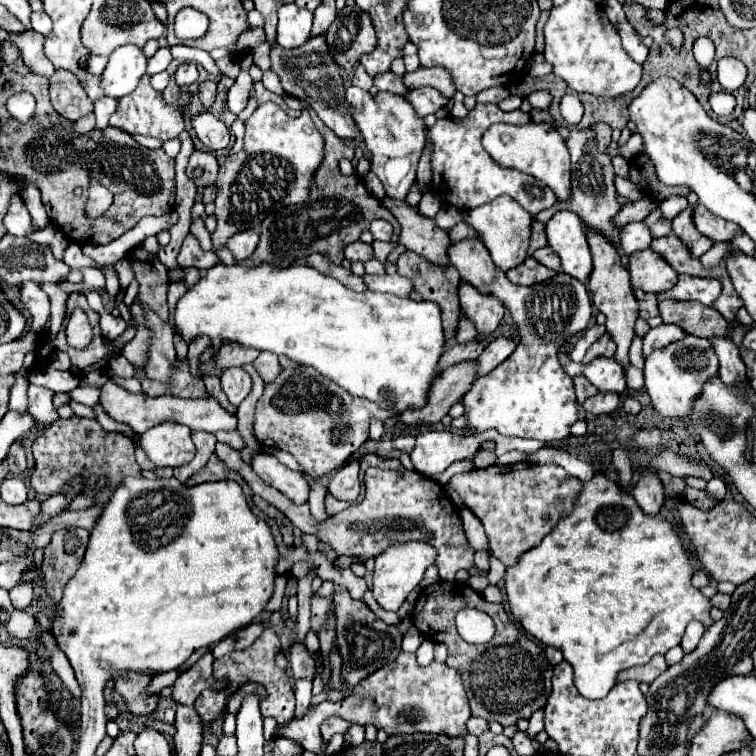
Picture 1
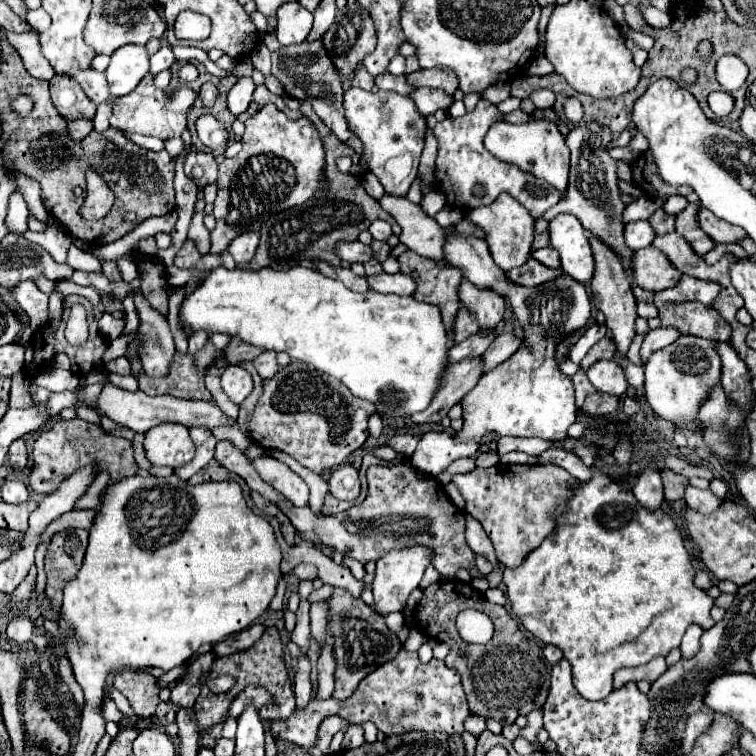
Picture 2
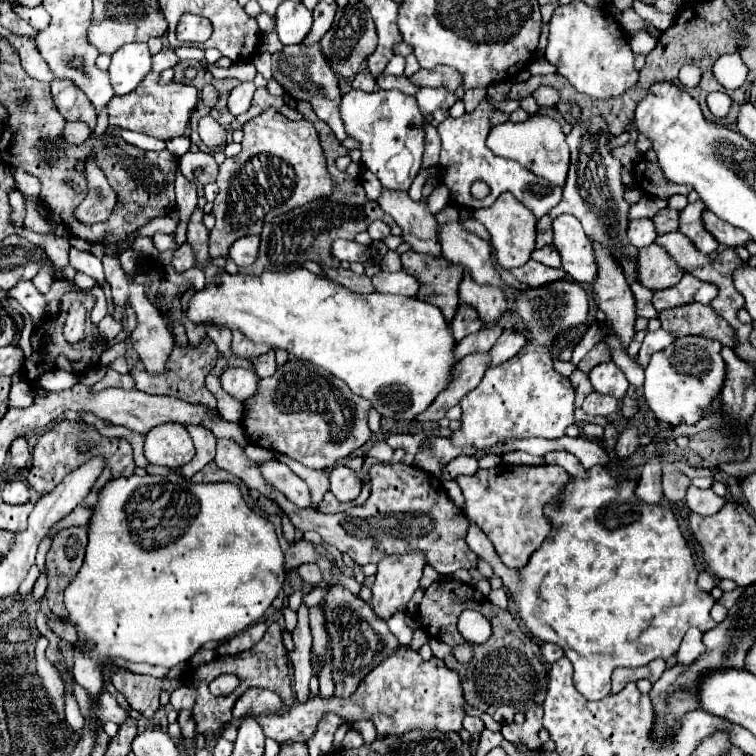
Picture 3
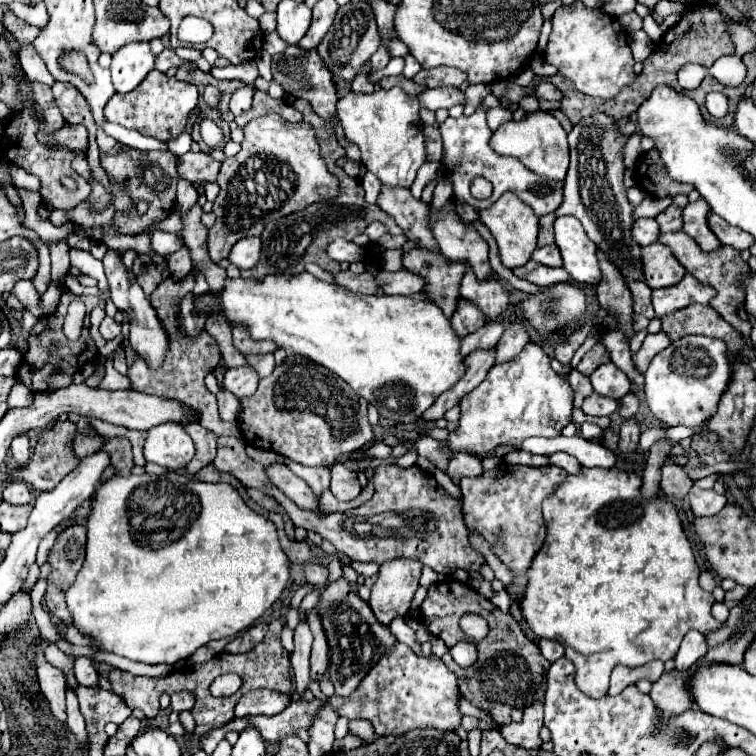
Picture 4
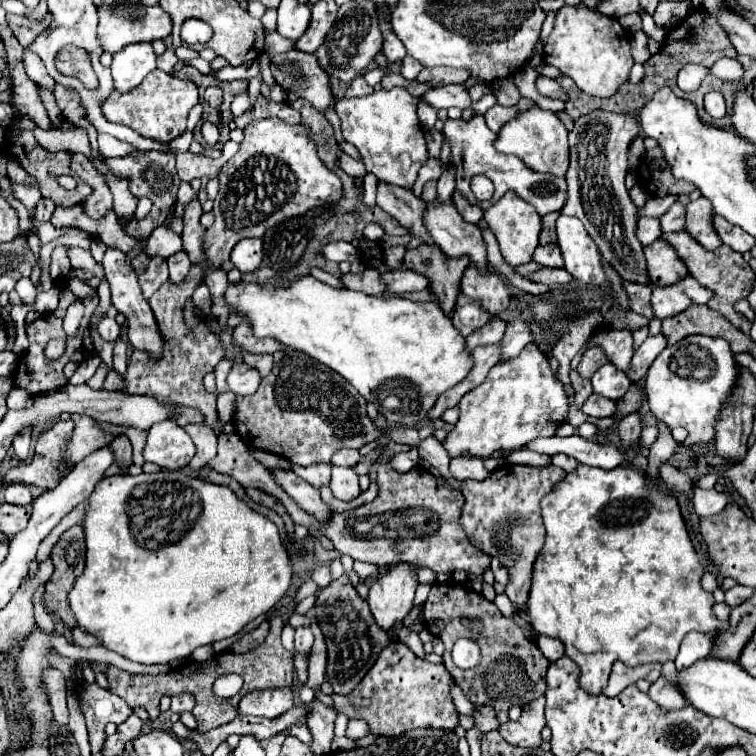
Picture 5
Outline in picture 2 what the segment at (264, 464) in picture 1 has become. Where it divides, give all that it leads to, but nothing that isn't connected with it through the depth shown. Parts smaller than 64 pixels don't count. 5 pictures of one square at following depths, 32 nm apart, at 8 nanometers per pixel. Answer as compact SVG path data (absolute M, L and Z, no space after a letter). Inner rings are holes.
M258 458L254 460L254 466L262 480L272 484L278 492L282 492L290 502L296 506L306 506L308 504L308 486L306 482L294 474L286 464L278 462L276 458Z

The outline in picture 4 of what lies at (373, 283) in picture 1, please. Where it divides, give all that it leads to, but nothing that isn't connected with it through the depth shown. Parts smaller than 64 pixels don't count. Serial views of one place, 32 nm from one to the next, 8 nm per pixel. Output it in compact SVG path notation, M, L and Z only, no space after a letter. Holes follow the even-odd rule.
M380 270L378 272L378 284L382 286L384 294L404 294L404 296L412 296L420 290L424 290L426 282L424 278L408 272L408 270L398 270L398 272L386 272Z

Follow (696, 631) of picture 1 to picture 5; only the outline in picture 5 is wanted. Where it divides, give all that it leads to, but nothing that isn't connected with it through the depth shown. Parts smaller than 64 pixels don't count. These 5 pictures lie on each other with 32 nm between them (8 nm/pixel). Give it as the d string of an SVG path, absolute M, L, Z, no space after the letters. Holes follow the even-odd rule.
M688 632L682 640L678 658L676 658L676 668L688 668L700 658L706 658L712 652L714 644L714 632Z

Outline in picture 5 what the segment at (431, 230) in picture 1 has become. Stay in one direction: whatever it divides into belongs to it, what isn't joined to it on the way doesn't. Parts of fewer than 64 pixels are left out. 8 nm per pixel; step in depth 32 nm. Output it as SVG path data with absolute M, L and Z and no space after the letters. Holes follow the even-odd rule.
M378 180L376 204L384 212L394 216L404 228L408 228L412 232L412 236L422 236L426 240L426 244L434 244L432 236L428 234L428 230L424 228L424 222L422 222L424 202L420 198L412 196L412 192Z

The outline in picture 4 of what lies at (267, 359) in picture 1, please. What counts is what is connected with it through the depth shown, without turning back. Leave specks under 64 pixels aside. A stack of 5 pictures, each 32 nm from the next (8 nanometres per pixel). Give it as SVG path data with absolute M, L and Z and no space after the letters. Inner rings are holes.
M262 354L262 356L246 356L246 362L260 374L260 378L268 376L274 370L274 354Z

